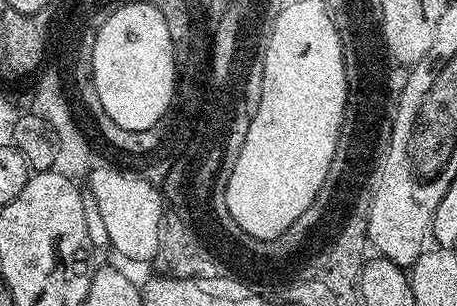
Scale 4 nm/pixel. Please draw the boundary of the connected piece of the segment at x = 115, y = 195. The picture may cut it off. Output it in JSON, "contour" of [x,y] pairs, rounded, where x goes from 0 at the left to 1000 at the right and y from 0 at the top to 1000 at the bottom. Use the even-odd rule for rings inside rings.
{"contour":[[[208,539],[197,552],[201,559],[190,585],[188,621],[210,650],[232,758],[239,761],[241,810],[295,859],[337,850],[346,820],[339,810],[341,742],[350,725],[350,699],[361,686],[350,614],[302,565],[278,552],[258,559],[260,546],[252,539]]]}

